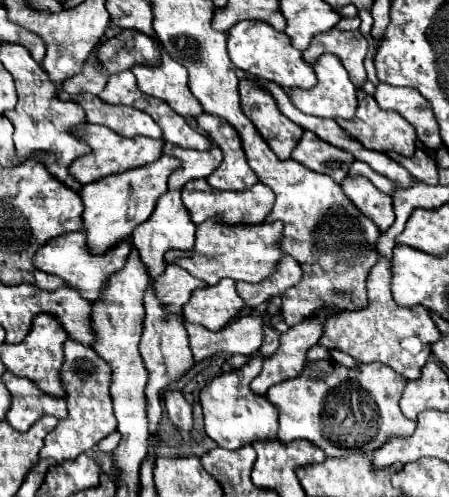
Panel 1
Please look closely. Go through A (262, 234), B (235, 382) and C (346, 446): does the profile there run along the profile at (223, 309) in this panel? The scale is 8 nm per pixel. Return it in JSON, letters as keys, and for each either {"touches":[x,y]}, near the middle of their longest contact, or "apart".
{"A":{"touches":[219,281]},"B":"apart","C":"apart"}

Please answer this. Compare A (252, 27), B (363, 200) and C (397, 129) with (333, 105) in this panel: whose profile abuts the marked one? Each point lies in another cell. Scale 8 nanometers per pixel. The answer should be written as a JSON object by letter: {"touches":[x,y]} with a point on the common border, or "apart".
{"A":{"touches":[306,87]},"B":"apart","C":{"touches":[355,110]}}

